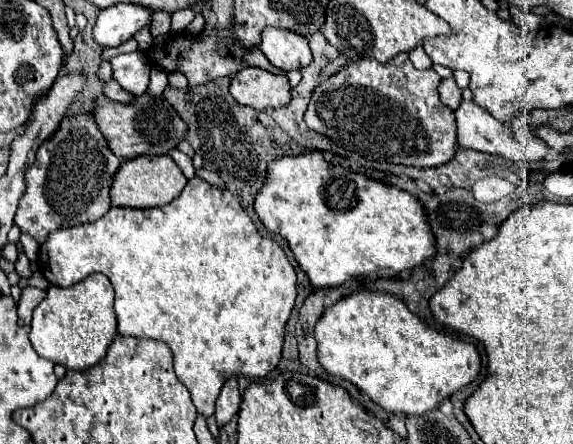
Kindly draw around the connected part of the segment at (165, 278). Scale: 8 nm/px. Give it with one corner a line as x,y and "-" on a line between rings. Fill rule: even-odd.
201,177
191,179
187,183
187,187
181,191
179,197
175,197
169,205
157,207
157,209
131,209
131,207
111,207
109,213
105,213
101,219
93,221
93,223
85,223
85,225
77,225
77,227
69,227
69,229
57,229
49,233
49,239
39,247
39,259
37,259
39,271
43,273
43,277
57,287
69,287
83,280
93,271
101,271
105,273
113,287
115,287
115,313
117,313
117,329
121,335
129,335
129,337
143,337
143,339
155,339
155,341
163,341
171,347
173,357
175,357
175,375
179,377
179,381
189,389
191,399
197,407
197,413
209,417
215,411
215,399
225,383
227,377
231,375
247,375
247,377
267,377
269,371
273,371
281,359
281,347
283,347
283,331
285,331
285,323
291,317
291,311
295,307
295,271
291,267
291,263
287,261
287,255
283,253
281,245
275,239
267,239
261,237
261,233
257,231
257,227
253,225
251,217
245,213
245,209
239,205
239,201
229,193
229,191
221,191
213,185
209,185
207,181
203,181

